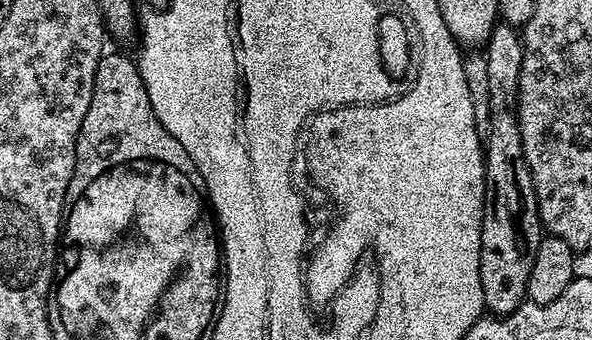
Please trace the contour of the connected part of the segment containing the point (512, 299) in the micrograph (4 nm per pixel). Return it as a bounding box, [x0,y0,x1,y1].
[480,23,544,317]

